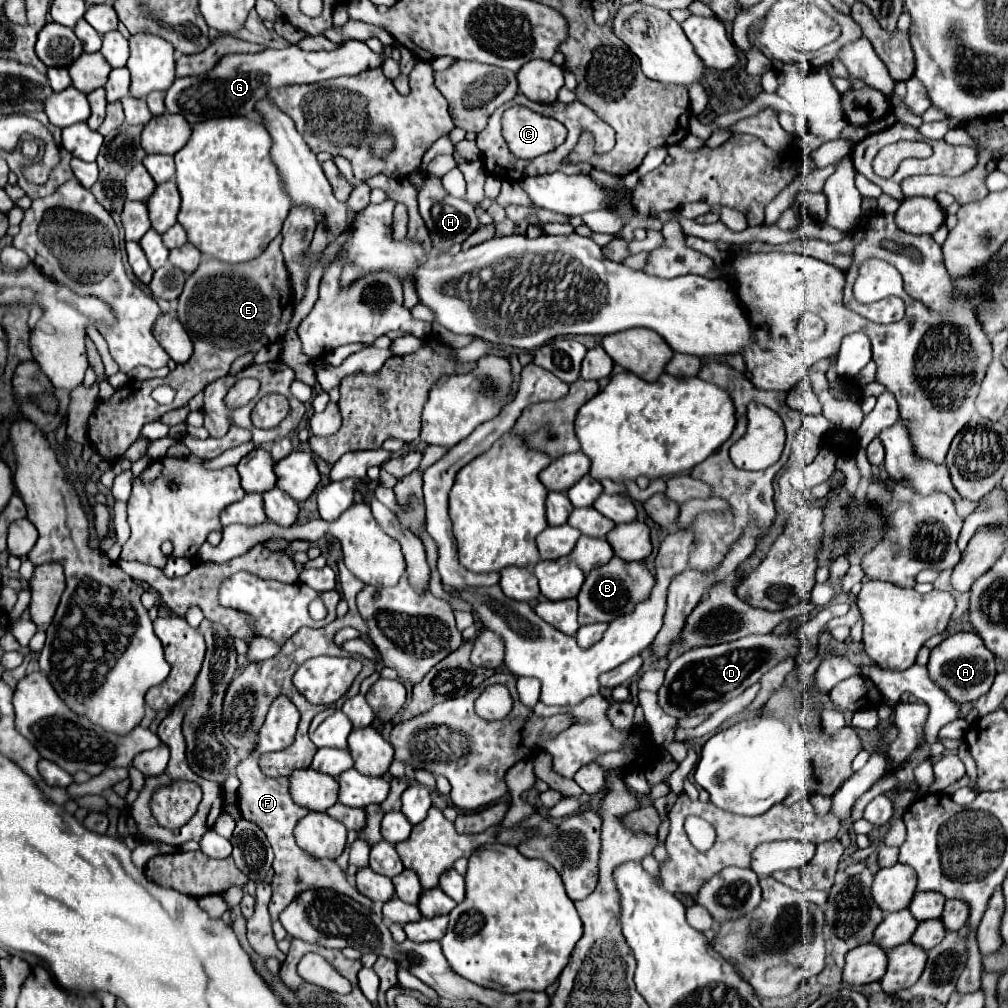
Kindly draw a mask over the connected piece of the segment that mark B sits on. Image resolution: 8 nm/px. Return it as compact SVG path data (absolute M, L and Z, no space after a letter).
M612 557L606 565L592 569L586 575L586 581L582 585L582 591L578 595L578 623L580 625L588 625L588 623L598 623L598 621L614 621L616 617L622 615L630 615L630 611L634 611L634 607L638 603L642 603L642 599L650 597L650 591L654 587L654 575L648 571L644 561L632 561L626 563L618 557Z

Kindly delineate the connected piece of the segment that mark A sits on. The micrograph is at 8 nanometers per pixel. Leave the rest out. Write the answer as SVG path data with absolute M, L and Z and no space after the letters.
M954 633L946 637L940 645L936 645L930 651L930 661L928 661L928 673L930 679L944 689L944 693L956 701L956 703L974 703L978 697L988 693L992 687L992 681L996 677L996 657L982 645L982 637L978 633Z

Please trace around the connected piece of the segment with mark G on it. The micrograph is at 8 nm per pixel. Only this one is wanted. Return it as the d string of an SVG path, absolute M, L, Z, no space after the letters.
M344 41L336 51L308 53L298 45L290 45L282 51L266 49L256 55L226 55L210 73L178 77L166 91L166 111L182 115L190 125L212 117L232 117L254 113L254 105L266 97L270 89L302 83L322 83L338 75L358 75L366 69L380 67L380 55L372 53L362 41Z

